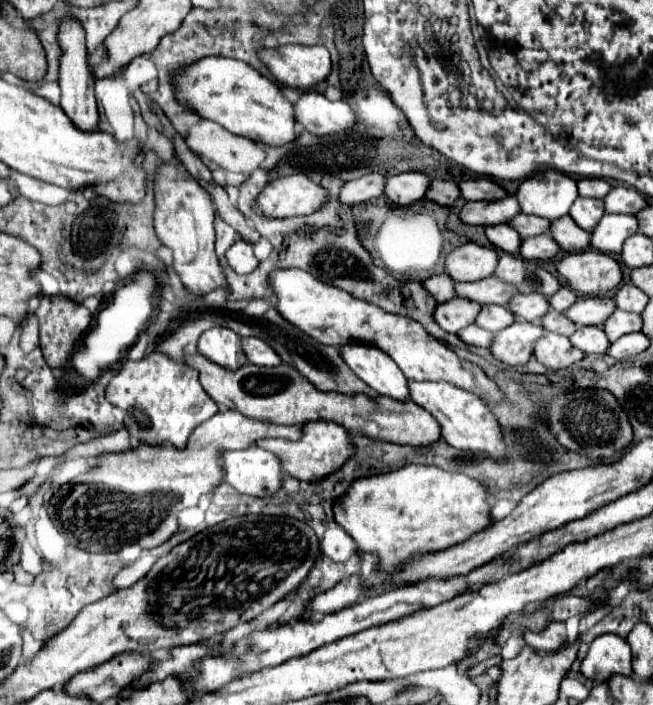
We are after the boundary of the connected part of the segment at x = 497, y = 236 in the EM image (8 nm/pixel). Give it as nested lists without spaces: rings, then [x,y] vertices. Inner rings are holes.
[[[506,223],[488,225],[486,227],[486,237],[494,247],[498,247],[506,253],[512,253],[512,255],[518,253],[518,247],[520,247],[520,241],[522,241],[522,237],[514,229],[510,229]]]

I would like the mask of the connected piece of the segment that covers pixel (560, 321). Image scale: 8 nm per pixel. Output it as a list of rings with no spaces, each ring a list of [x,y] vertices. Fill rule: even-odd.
[[[550,309],[550,311],[542,317],[542,327],[544,327],[546,331],[560,333],[560,335],[566,335],[566,337],[570,337],[570,335],[576,331],[576,325],[570,323],[570,319],[566,319],[564,313],[556,313],[554,309]]]

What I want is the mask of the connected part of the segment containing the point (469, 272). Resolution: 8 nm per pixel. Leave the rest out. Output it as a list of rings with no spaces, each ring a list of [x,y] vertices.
[[[464,243],[446,255],[446,273],[454,281],[480,281],[496,269],[498,255],[490,247]]]

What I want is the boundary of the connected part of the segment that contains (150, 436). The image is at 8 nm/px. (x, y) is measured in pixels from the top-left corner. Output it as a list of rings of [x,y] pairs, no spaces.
[[[158,351],[140,361],[126,361],[106,385],[106,399],[126,413],[124,421],[132,437],[144,439],[146,443],[170,441],[176,447],[184,447],[194,427],[218,413],[218,405],[198,381],[198,371]]]

